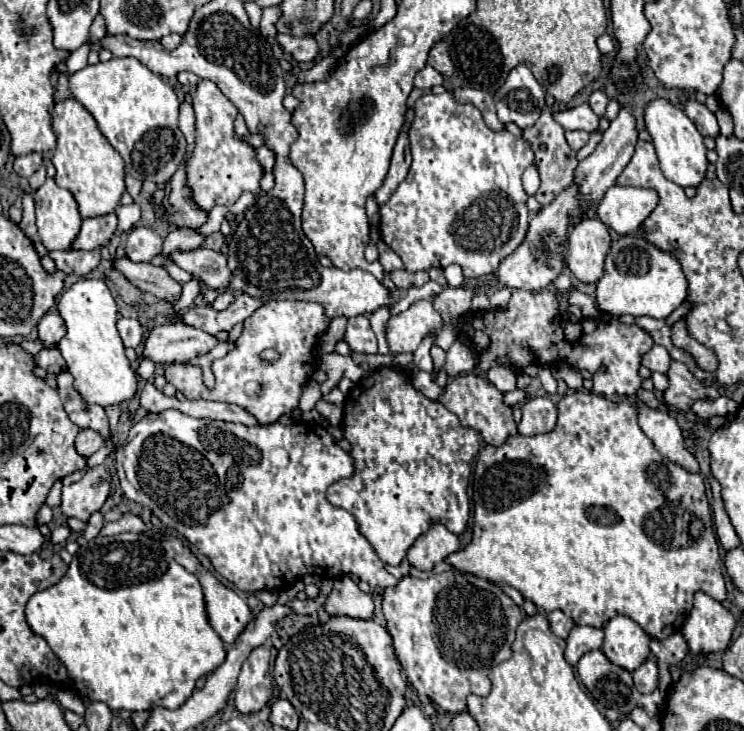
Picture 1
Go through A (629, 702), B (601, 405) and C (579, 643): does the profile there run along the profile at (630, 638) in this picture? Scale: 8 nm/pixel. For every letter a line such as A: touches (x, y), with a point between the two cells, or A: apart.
A: touches (613, 662)
B: touches (633, 621)
C: touches (603, 638)

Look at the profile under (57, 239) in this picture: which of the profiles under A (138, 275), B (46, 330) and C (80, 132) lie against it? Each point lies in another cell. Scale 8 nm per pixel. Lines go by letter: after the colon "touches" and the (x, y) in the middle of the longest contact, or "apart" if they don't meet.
A: apart
B: apart
C: touches (72, 194)

